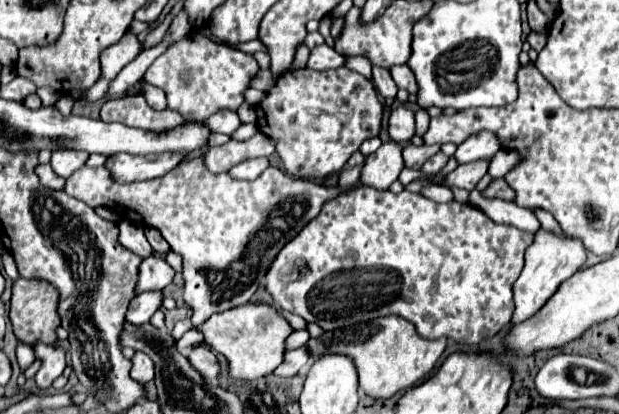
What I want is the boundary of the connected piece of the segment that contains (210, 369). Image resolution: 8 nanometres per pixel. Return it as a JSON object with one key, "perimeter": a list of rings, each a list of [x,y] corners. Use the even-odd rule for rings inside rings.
{"perimeter":[[[205,345],[193,347],[193,349],[187,353],[187,359],[189,359],[191,365],[203,375],[203,378],[209,385],[217,381],[217,377],[219,377],[219,373],[221,373],[221,367],[219,367],[219,363],[217,363],[215,353],[213,353],[209,347],[205,347]]]}

